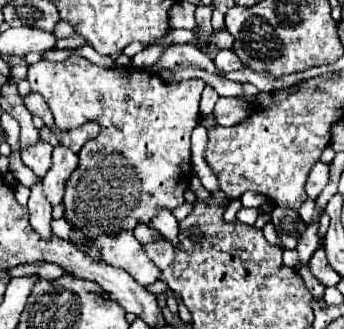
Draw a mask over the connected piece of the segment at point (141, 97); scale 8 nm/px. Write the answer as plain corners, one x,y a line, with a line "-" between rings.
73,55
63,63
41,59
29,65
27,79
31,91
39,91
49,103
57,127
79,127
81,123
95,121
101,127
97,139
89,141
79,153
79,167
73,171
65,189
65,219
73,227
87,229
87,237
101,233
115,233
121,229
135,229
137,223
149,223
159,207
175,209
181,205
183,191
191,179
191,131
199,123
199,99
205,81
191,79
183,83
167,83
157,73
147,69
111,67
103,69
83,57

